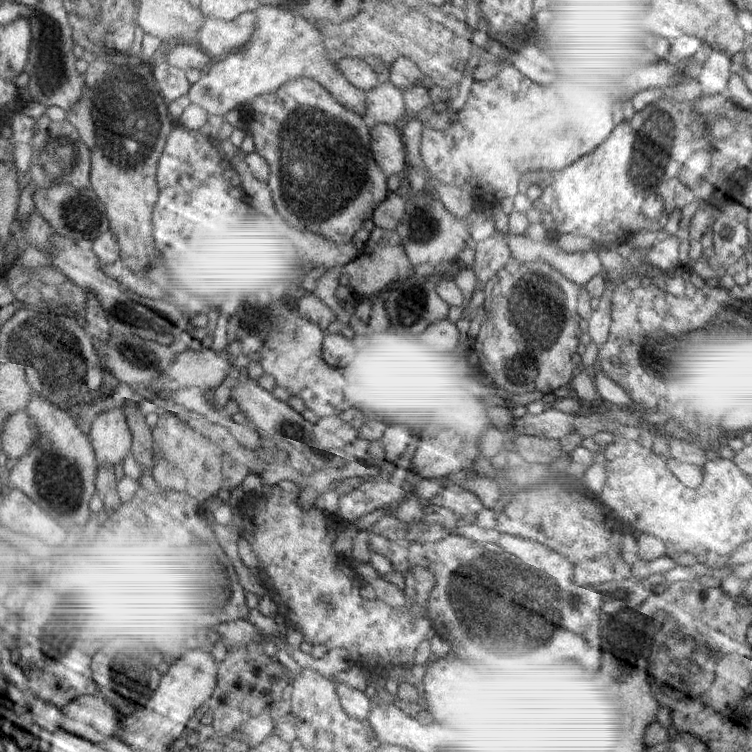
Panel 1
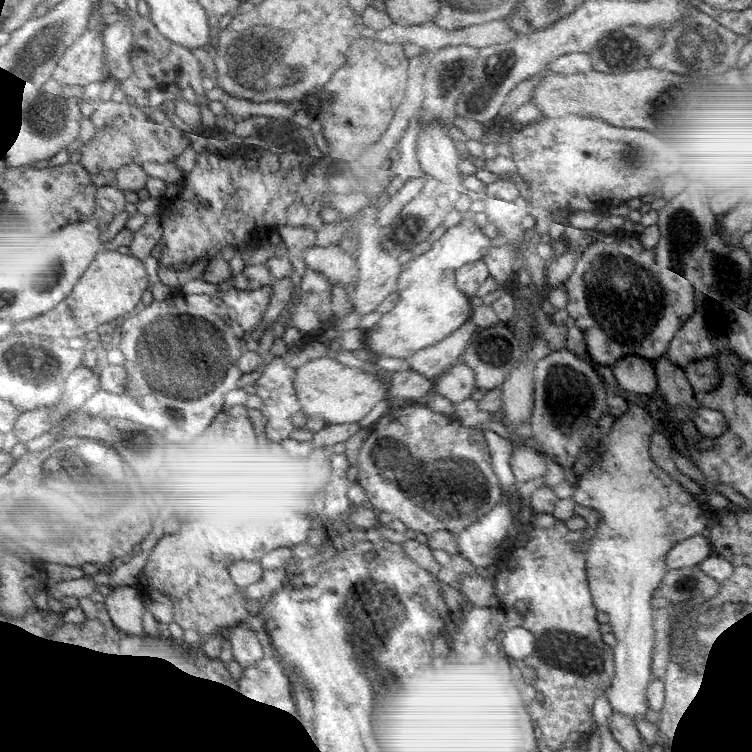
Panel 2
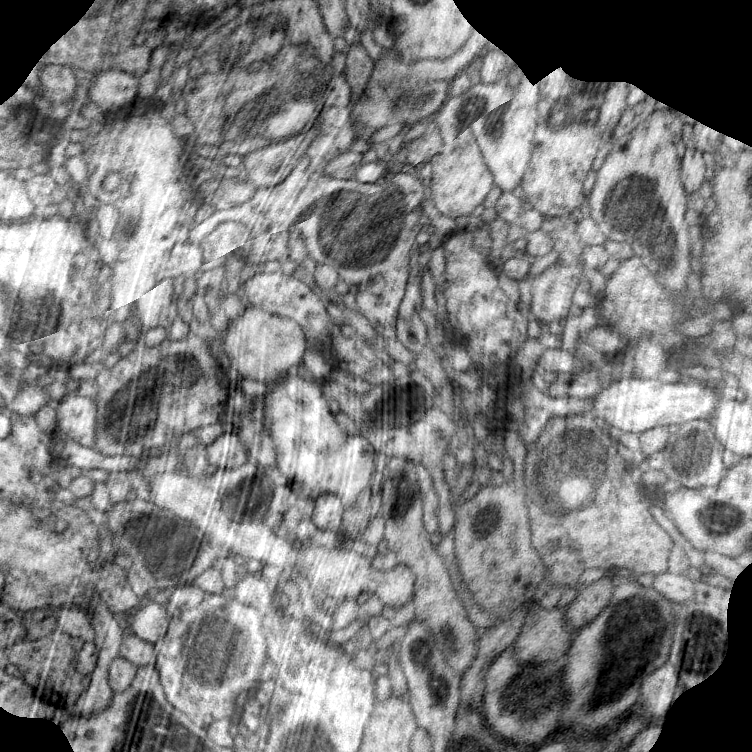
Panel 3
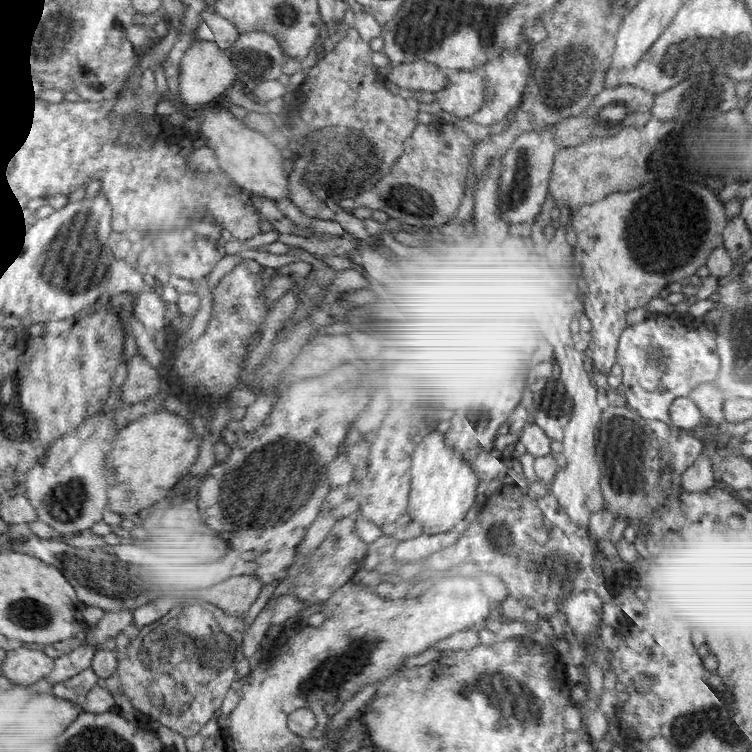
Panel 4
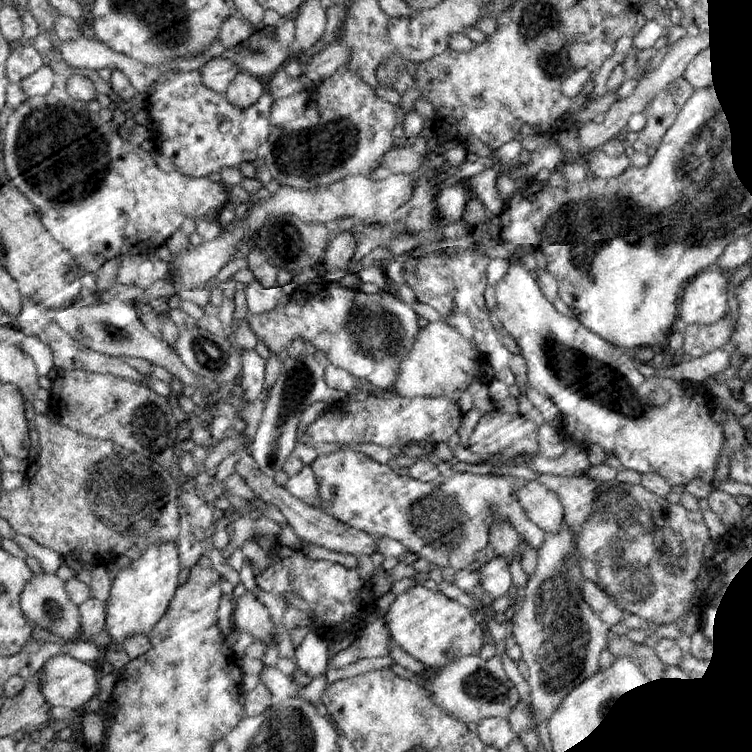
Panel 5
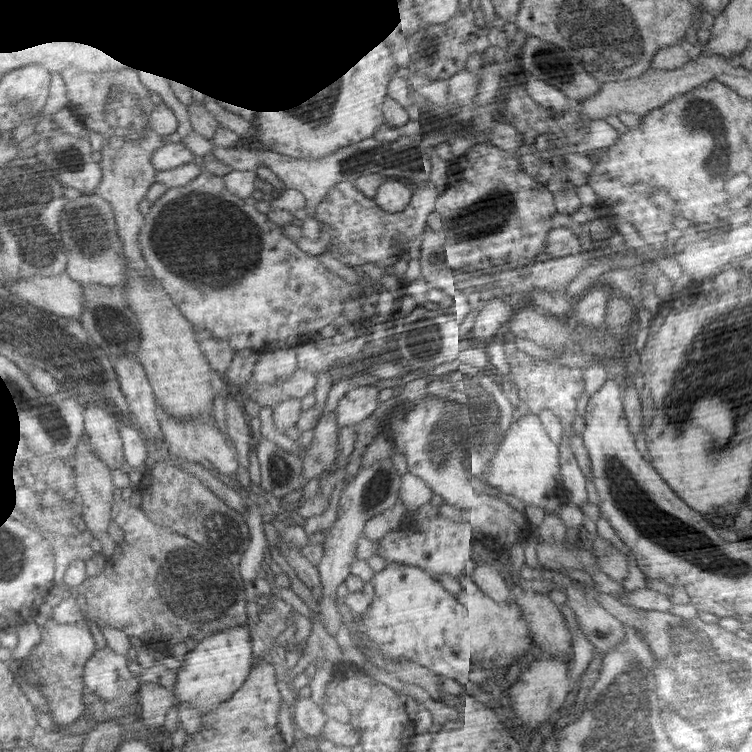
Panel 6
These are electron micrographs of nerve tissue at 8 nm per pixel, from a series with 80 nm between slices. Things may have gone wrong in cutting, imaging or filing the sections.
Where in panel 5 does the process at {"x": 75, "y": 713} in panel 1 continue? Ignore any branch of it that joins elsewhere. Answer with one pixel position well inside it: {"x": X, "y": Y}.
{"x": 66, "y": 682}

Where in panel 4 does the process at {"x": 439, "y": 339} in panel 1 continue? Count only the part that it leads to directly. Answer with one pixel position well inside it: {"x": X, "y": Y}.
{"x": 535, "y": 442}

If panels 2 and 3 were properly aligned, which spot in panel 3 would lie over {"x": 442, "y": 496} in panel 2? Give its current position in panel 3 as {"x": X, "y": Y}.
{"x": 126, "y": 402}

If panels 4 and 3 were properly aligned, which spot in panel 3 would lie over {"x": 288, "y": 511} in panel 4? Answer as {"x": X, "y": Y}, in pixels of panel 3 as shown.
{"x": 331, "y": 222}

